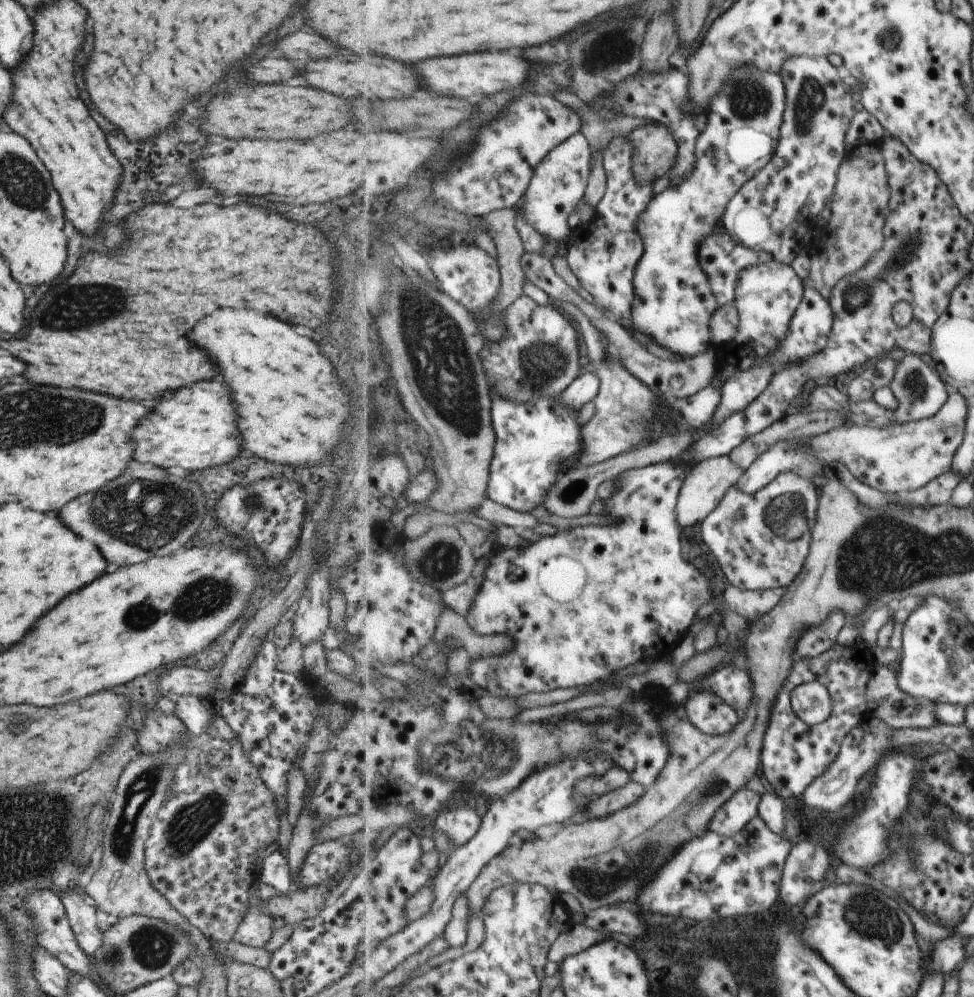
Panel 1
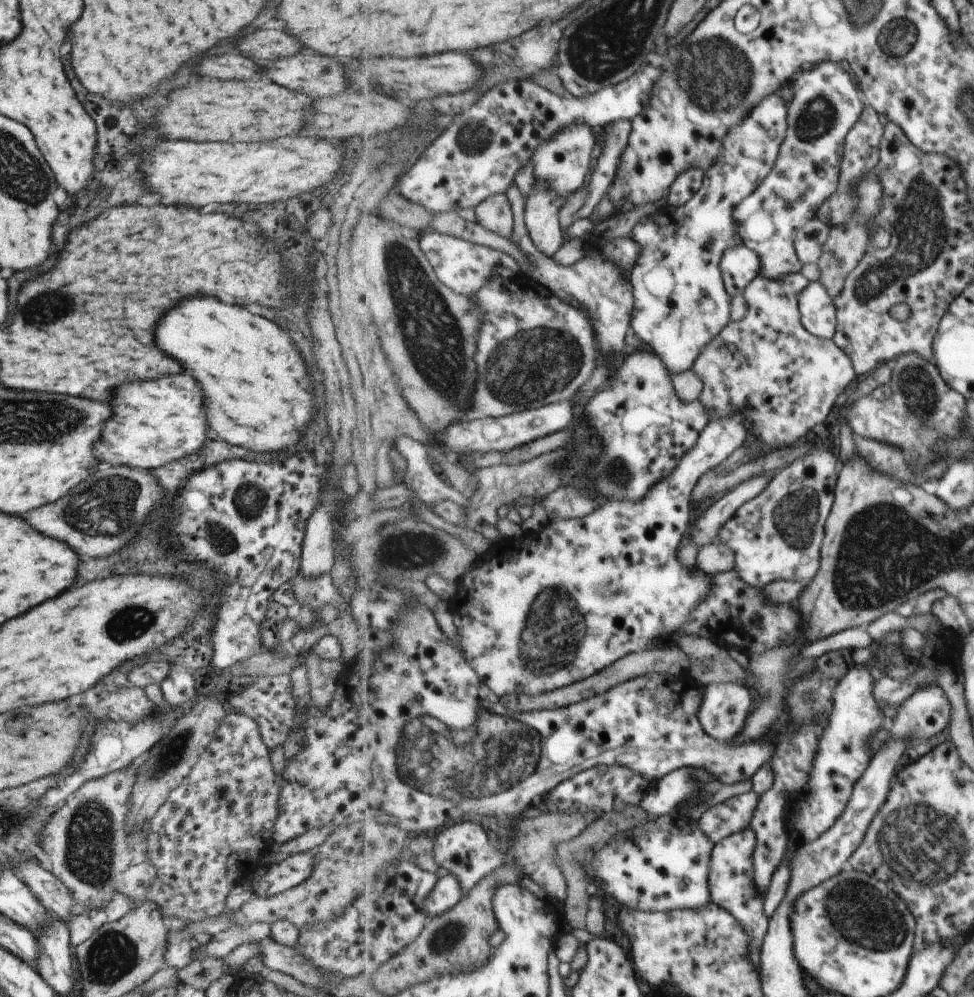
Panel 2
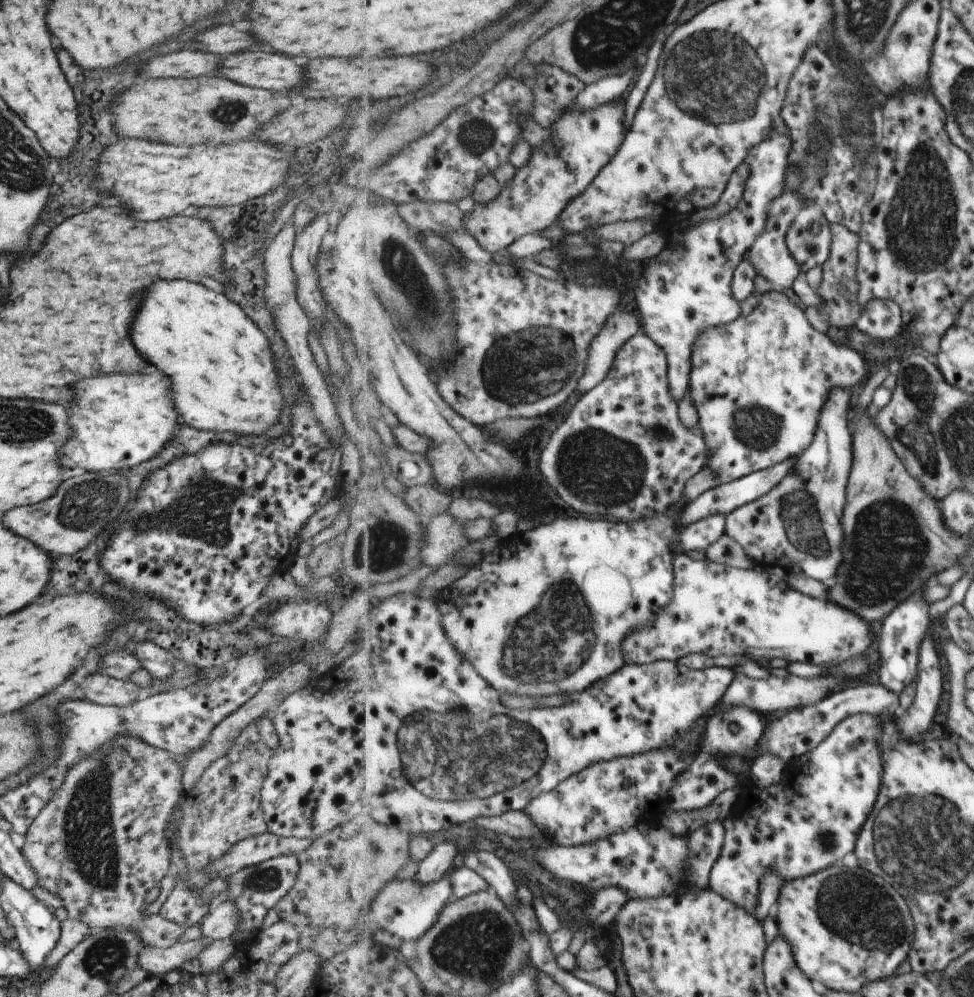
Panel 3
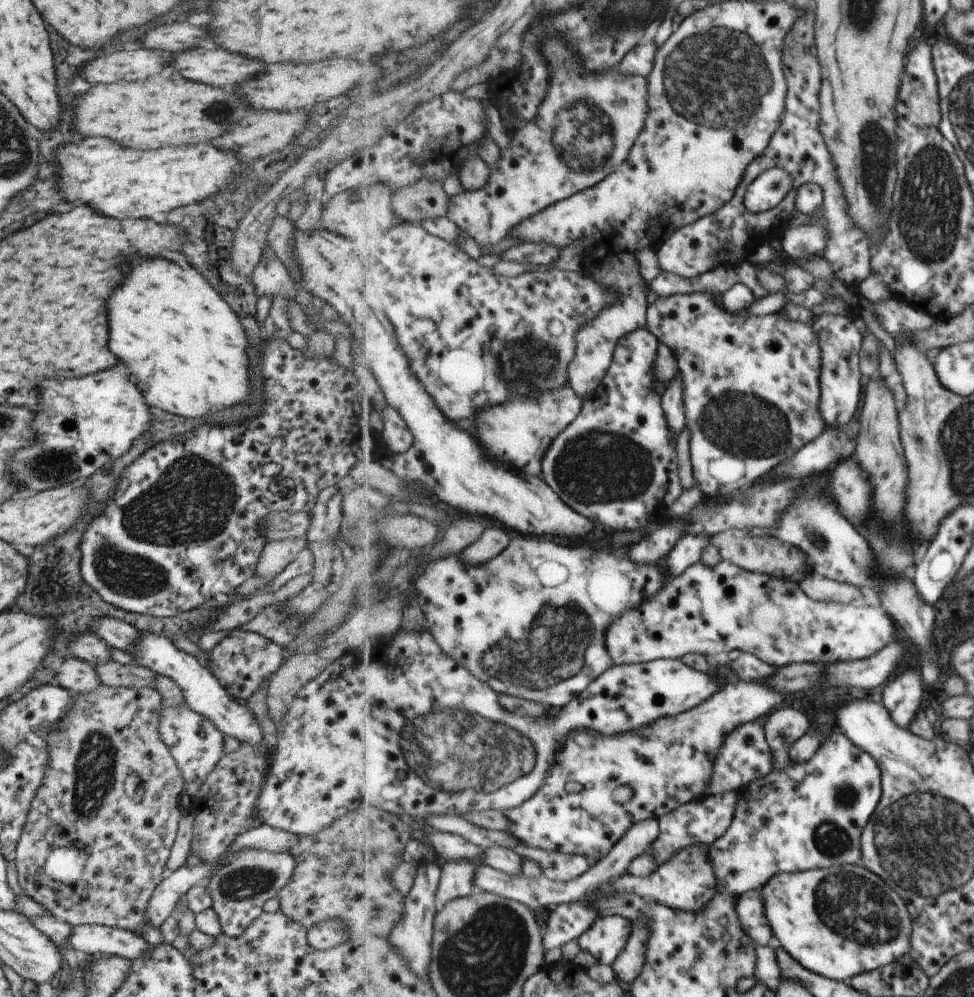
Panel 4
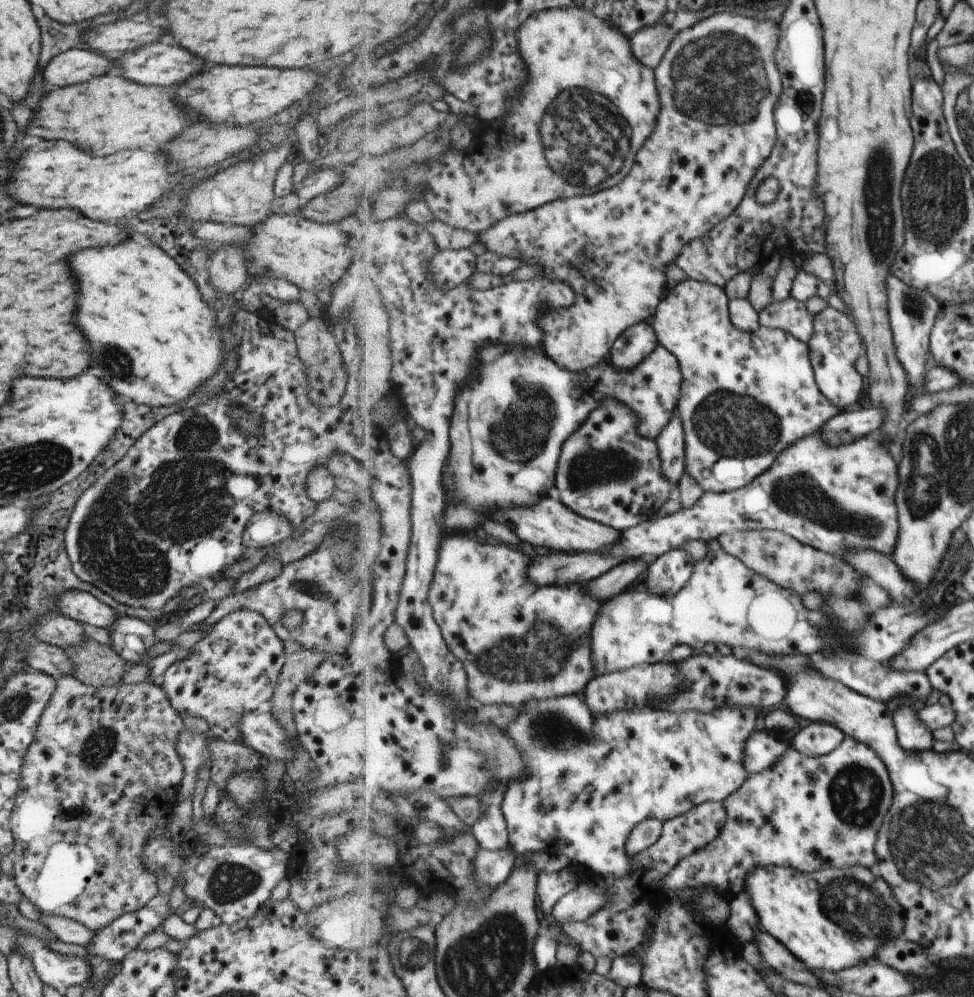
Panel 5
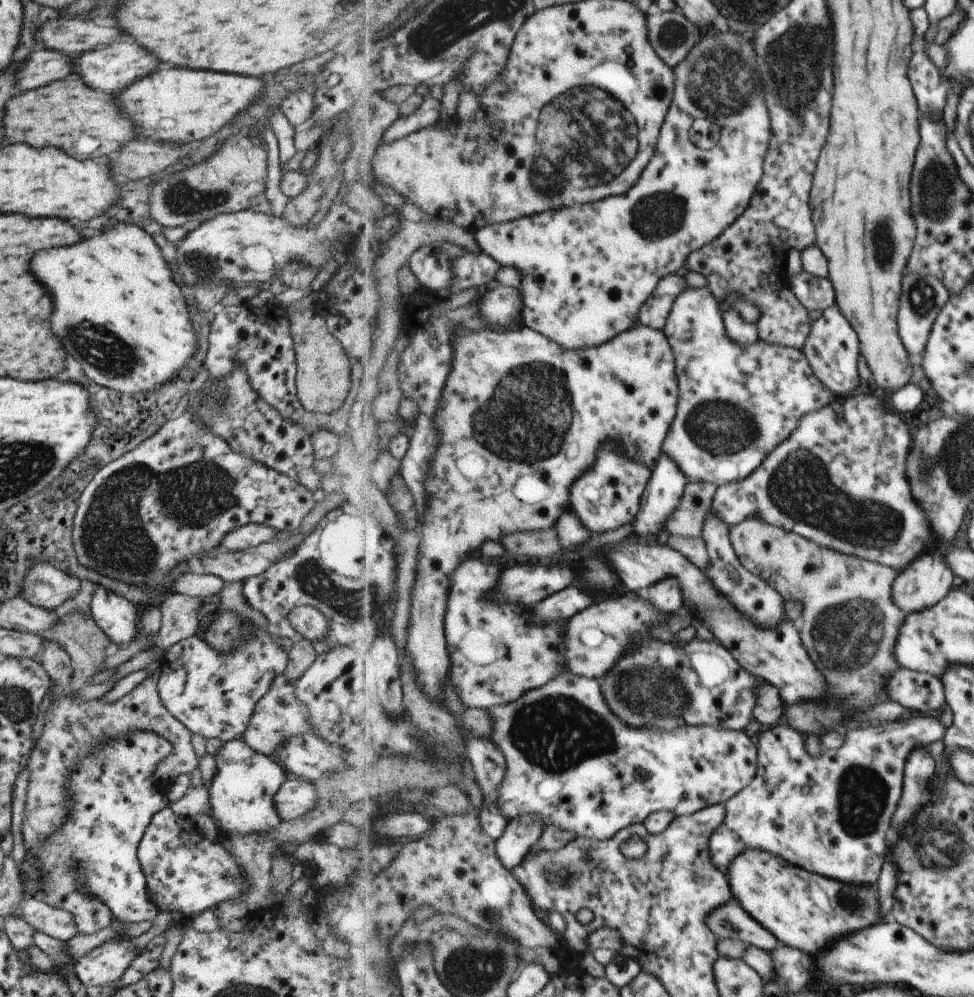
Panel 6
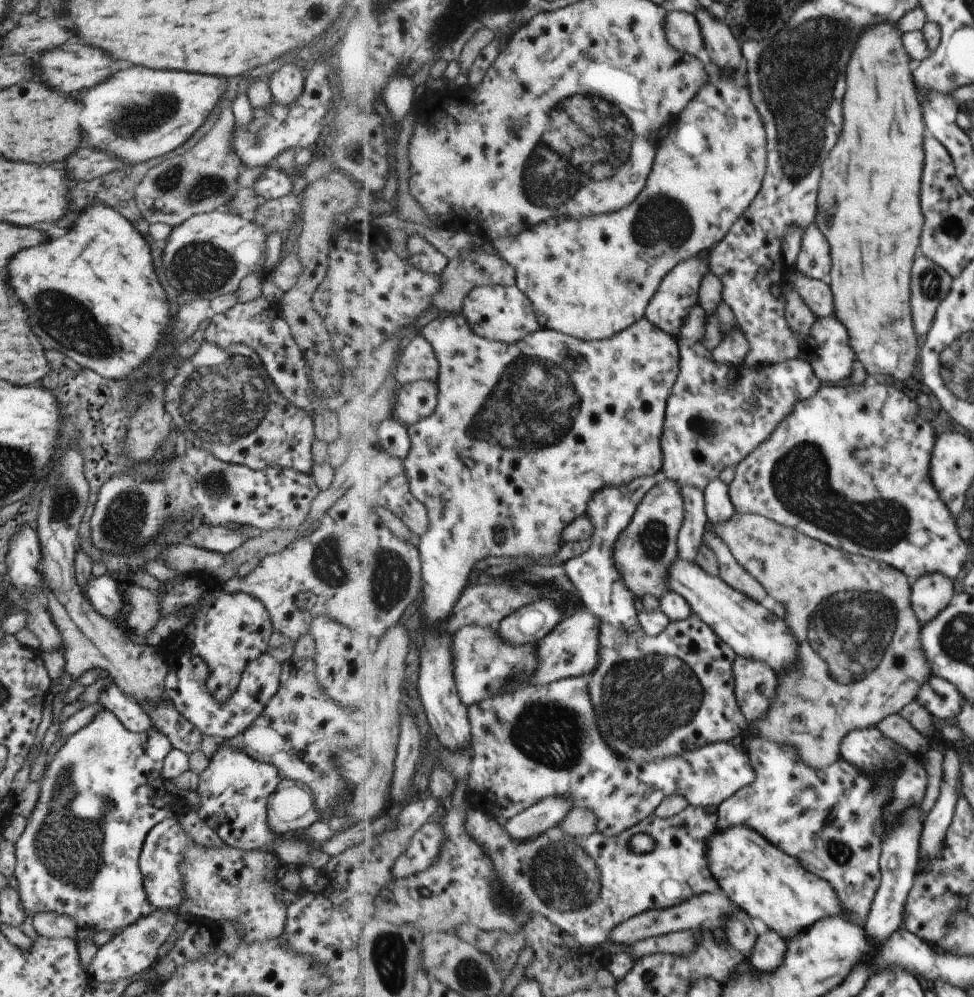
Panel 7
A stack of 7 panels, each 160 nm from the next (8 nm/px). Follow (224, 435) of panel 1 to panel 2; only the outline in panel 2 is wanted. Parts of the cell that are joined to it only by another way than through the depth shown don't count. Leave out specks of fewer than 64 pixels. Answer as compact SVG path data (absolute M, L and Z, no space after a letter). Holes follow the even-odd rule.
M171 374L171 376L161 376L161 378L157 378L157 380L147 379L139 380L137 384L121 384L121 388L115 388L115 390L113 390L113 398L111 398L109 406L111 409L111 414L100 426L100 439L98 434L96 443L92 444L92 453L99 463L125 465L126 467L132 469L150 471L151 469L157 468L165 463L171 463L174 460L191 455L192 452L200 450L200 448L204 446L204 442L211 437L204 421L205 408L201 408L201 392L197 390L197 382L195 382L193 378L189 378L189 374Z

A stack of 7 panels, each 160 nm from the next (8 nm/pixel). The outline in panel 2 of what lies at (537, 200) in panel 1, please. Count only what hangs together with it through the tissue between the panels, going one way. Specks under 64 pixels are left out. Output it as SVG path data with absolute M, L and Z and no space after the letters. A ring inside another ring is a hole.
M572 124L572 127L565 127L560 134L553 135L551 139L545 139L544 143L536 148L532 160L536 180L550 182L550 189L562 197L577 192L587 184L591 154L595 150L595 144L598 144L596 137L589 125Z

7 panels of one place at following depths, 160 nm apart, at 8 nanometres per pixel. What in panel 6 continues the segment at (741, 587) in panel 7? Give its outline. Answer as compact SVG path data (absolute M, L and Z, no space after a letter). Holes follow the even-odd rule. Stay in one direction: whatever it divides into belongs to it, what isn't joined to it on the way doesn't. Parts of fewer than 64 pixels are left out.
M710 482L688 483L680 507L673 513L672 519L669 519L666 524L667 534L701 539L704 531L704 520L712 508L712 502L717 491L718 486Z

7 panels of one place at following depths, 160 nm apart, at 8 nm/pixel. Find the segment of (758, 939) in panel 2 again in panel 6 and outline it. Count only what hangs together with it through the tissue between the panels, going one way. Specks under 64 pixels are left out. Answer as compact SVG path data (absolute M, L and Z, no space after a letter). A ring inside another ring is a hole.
M917 716L910 718L910 720L903 720L902 718L887 724L881 724L877 728L855 728L846 733L845 744L840 749L827 749L825 754L821 757L812 757L806 751L806 736L804 733L800 733L797 729L791 726L787 726L787 723L783 721L783 724L777 724L772 728L766 728L758 738L758 773L752 780L751 784L748 784L743 791L739 792L726 802L727 814L724 823L713 833L711 840L712 847L712 861L723 871L727 871L727 868L731 866L733 859L737 855L740 855L745 850L759 850L767 851L782 856L785 860L788 860L791 864L804 868L809 872L820 874L821 876L829 877L830 879L845 882L845 884L861 884L863 886L873 887L878 883L880 874L883 871L885 861L887 860L887 854L889 852L889 843L891 838L892 818L896 814L897 807L900 804L902 795L904 794L904 774L906 772L906 764L908 758L915 749L921 747L927 748L930 744L937 741L943 741L948 728L945 728L939 719L933 717Z

